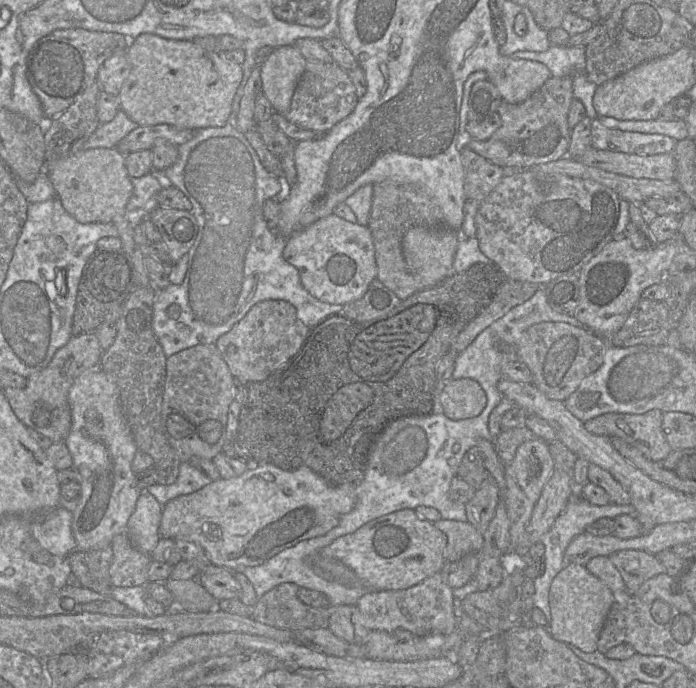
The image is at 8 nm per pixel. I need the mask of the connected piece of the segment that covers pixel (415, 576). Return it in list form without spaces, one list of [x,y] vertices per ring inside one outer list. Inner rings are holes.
[[[402,509],[369,521],[355,532],[336,538],[310,557],[310,565],[317,572],[324,572],[328,561],[338,560],[352,569],[369,590],[405,590],[442,570],[446,564],[446,544],[446,535],[432,522],[418,516],[413,509]]]

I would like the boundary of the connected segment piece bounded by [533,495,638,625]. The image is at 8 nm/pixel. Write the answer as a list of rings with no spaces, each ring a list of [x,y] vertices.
[[[571,496],[566,504],[566,507],[561,514],[556,518],[551,528],[541,537],[541,542],[545,546],[545,552],[543,561],[545,564],[544,572],[541,576],[533,580],[534,594],[533,594],[533,605],[540,609],[546,619],[547,625],[551,621],[550,607],[549,607],[549,588],[554,577],[568,564],[565,563],[565,550],[569,543],[579,534],[585,532],[588,525],[595,522],[600,518],[611,518],[615,519],[621,514],[628,514],[636,517],[636,509],[633,505],[617,505],[608,504],[604,506],[596,506],[589,503],[586,499],[581,496]]]

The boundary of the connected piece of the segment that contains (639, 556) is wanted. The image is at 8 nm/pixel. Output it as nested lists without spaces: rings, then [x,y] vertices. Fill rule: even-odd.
[[[621,550],[609,556],[619,571],[629,595],[634,595],[648,579],[666,573],[655,555],[639,550]]]

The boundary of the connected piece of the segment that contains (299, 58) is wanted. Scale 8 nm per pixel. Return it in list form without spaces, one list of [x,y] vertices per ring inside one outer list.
[[[294,45],[275,48],[260,65],[262,93],[275,112],[288,111],[305,67],[306,59]]]

